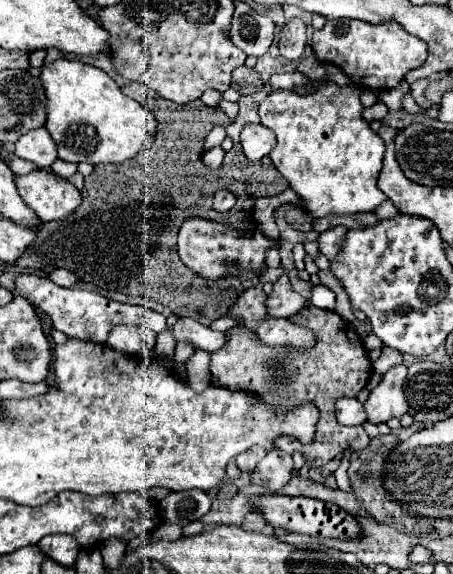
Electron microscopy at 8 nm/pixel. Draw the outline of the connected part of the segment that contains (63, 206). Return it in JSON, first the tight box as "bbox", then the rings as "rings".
{"bbox":[16,170,80,220],"rings":[[[38,170],[26,176],[18,176],[16,188],[22,200],[44,220],[60,220],[78,208],[80,192],[68,182],[58,180],[52,170]]]}

